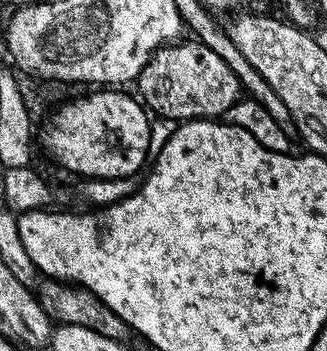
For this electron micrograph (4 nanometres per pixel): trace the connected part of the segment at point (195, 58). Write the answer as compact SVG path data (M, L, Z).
M197 40L189 41L158 48L136 81L143 105L159 119L173 120L176 124L223 117L238 103L243 91L237 75L221 56Z

